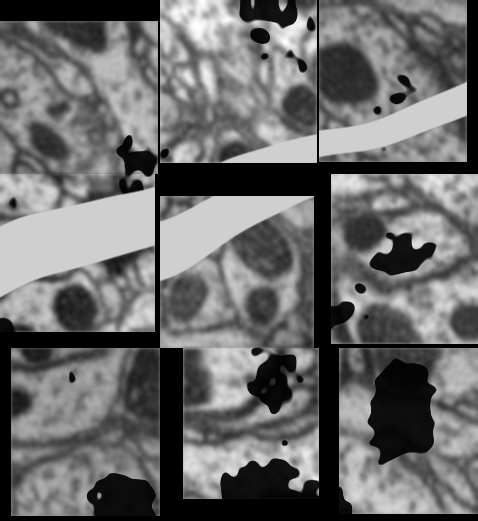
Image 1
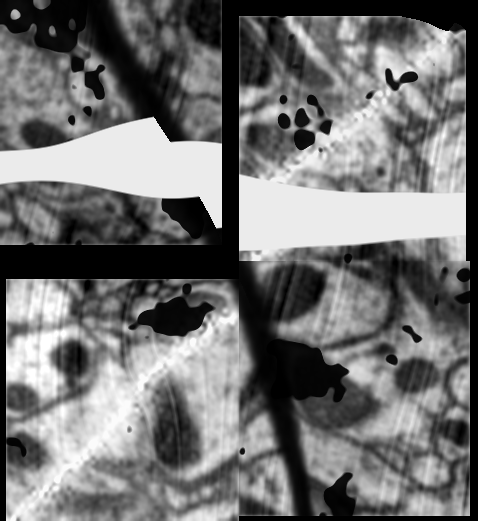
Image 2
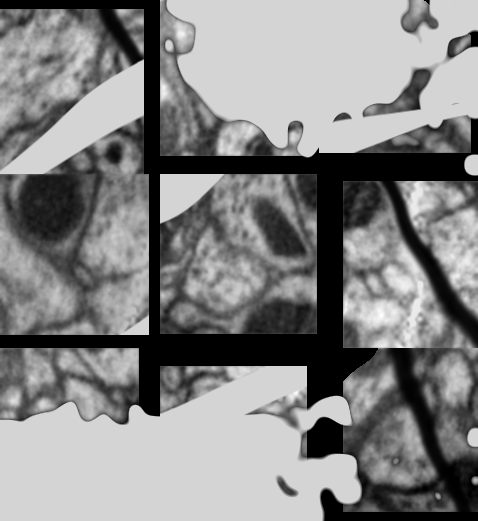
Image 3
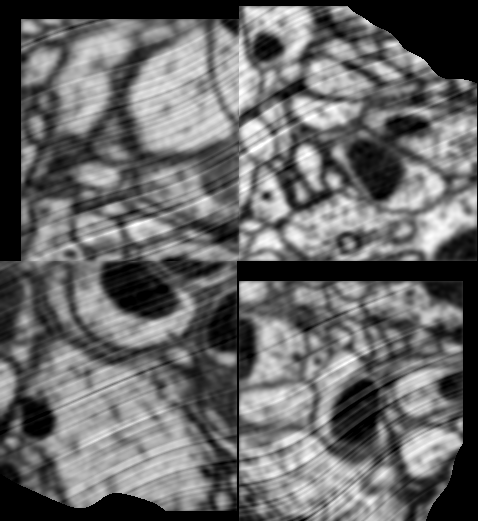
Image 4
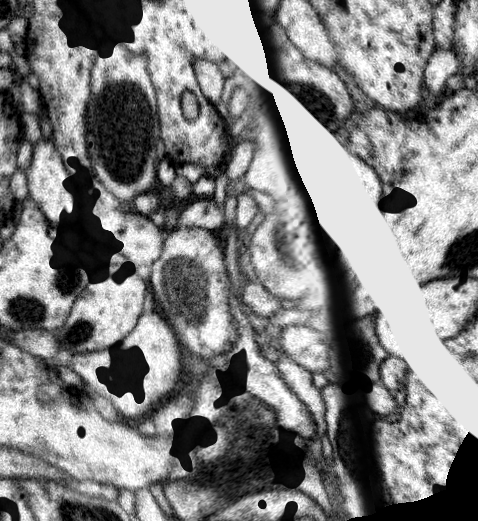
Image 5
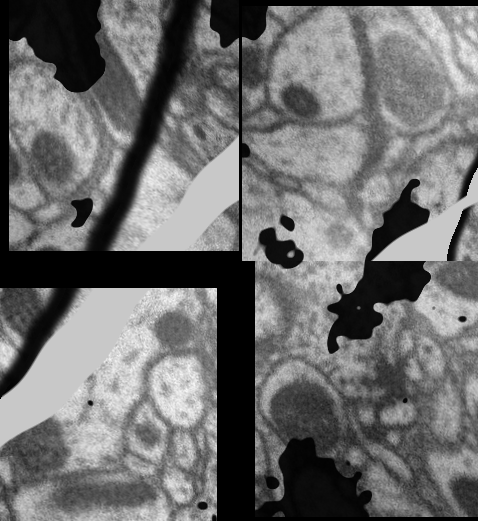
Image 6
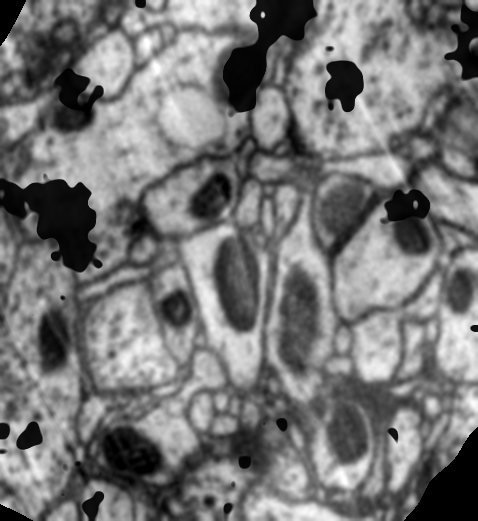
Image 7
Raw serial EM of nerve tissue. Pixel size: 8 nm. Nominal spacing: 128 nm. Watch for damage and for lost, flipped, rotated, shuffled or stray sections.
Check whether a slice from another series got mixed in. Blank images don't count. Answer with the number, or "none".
none

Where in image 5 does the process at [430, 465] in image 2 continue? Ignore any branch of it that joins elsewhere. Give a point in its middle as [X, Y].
[379, 398]

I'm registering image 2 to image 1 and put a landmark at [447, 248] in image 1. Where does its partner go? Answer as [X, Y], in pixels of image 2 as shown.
[404, 308]

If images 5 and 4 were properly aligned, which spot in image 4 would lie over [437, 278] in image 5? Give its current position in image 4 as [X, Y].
[22, 384]

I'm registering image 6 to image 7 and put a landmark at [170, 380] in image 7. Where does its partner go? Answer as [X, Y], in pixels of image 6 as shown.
[471, 363]

